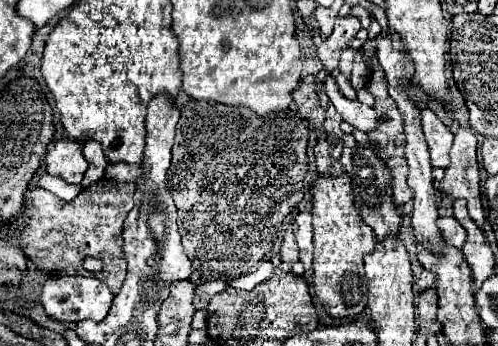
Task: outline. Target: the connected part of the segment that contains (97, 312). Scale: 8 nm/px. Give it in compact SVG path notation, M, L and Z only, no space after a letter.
M49 277L47 283L43 285L41 293L41 305L45 307L47 315L55 321L61 323L75 323L81 319L93 319L93 321L103 321L109 313L109 307L113 303L113 293L107 289L103 281L97 277Z

